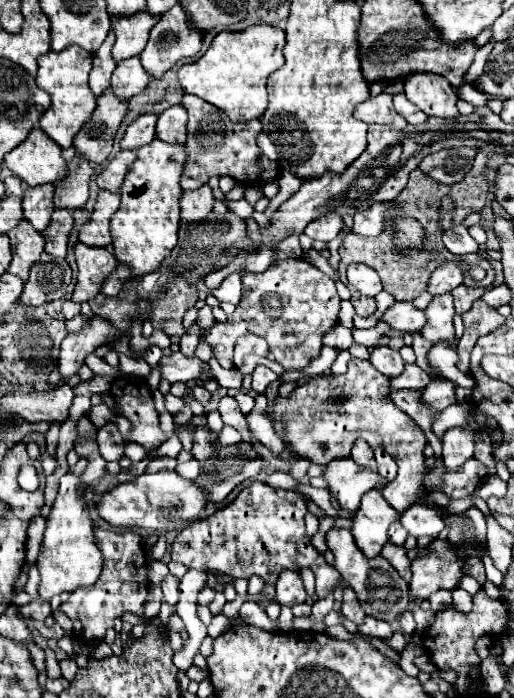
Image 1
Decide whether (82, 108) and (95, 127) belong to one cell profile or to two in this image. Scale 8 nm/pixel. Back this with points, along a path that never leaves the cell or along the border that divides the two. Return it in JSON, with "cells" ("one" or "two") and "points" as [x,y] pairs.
{"cells":"two","points":[[73,146],[74,138],[80,131],[82,124],[84,124],[86,120],[90,119],[90,116],[92,116],[94,110],[96,109],[97,97]]}

